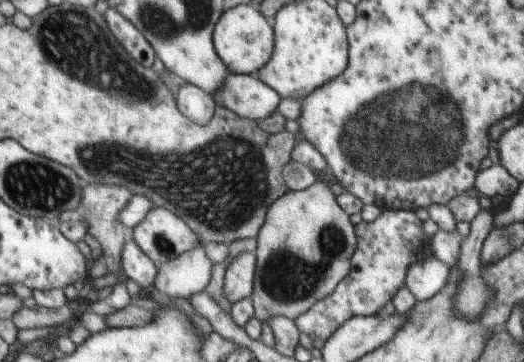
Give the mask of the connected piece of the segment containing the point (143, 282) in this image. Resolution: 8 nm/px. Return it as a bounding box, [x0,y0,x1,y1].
[122,238,157,289]

